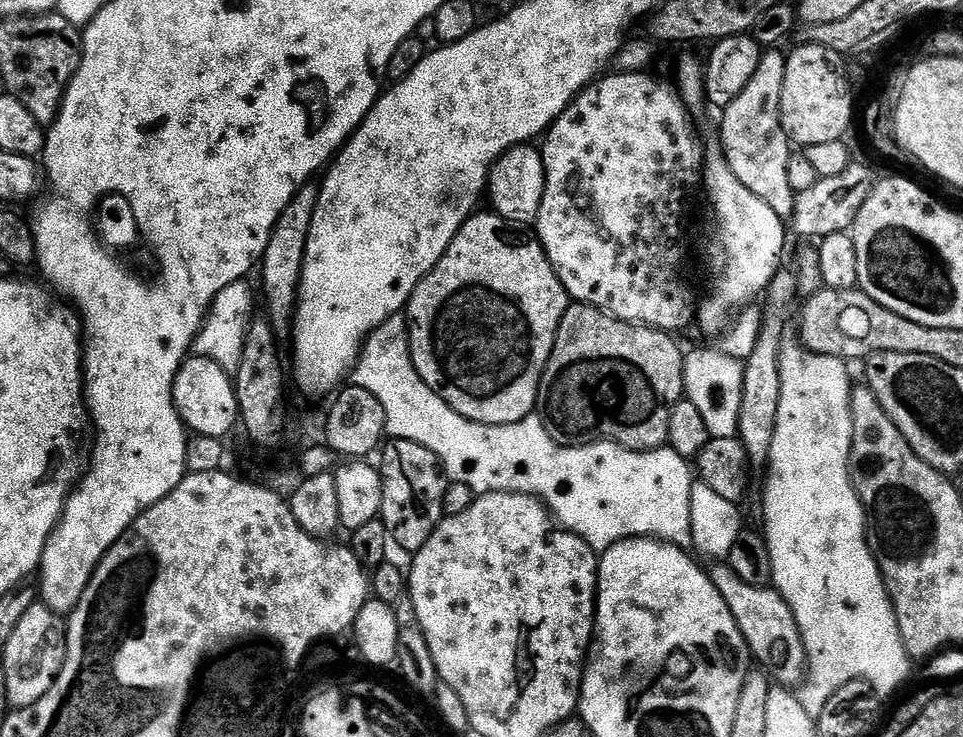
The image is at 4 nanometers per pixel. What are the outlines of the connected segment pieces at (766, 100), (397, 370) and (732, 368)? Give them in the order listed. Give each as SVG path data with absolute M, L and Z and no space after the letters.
M768 50L761 55L758 70L754 70L754 78L746 85L746 90L734 98L722 109L724 116L720 120L720 144L724 160L730 166L734 178L750 190L750 194L758 194L774 214L781 218L791 217L794 210L796 194L790 190L790 181L786 175L786 162L790 162L790 154L794 150L780 117L782 102L782 78L784 77L785 53L780 50Z
M403 315L391 316L369 334L356 361L355 376L355 387L370 390L370 394L382 402L382 410L388 419L387 435L426 446L426 450L438 457L445 473L455 483L470 486L473 494L521 492L527 496L539 496L559 527L581 536L600 554L619 540L651 538L677 546L687 545L692 540L694 468L685 456L670 446L653 448L651 452L636 452L608 440L597 440L595 444L583 446L560 444L548 433L547 423L541 417L539 420L536 414L513 424L479 424L470 418L462 418L462 414L451 408L439 392L422 382L412 361L408 321Z
M696 348L685 355L684 396L698 406L708 427L709 437L739 433L744 381L745 365L723 350L715 352L712 348Z

